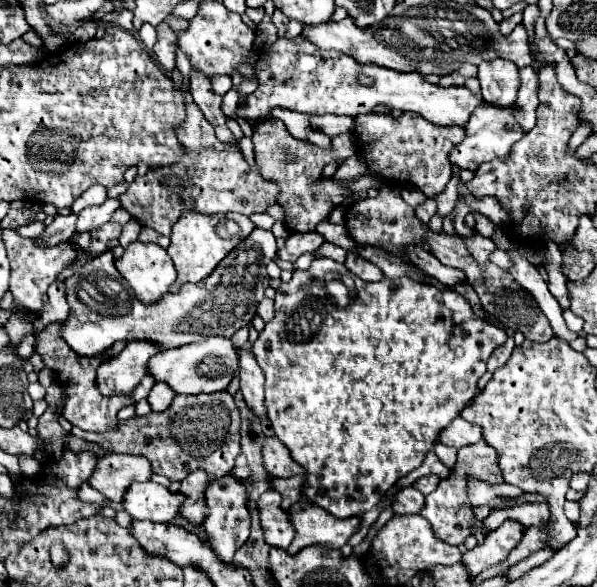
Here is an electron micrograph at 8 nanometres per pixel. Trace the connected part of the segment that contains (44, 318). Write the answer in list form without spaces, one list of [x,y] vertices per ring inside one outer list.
[[[54,281],[48,289],[48,303],[38,313],[38,321],[34,321],[34,329],[42,331],[48,323],[54,321],[66,321],[72,315],[72,309],[66,301],[66,283]]]

